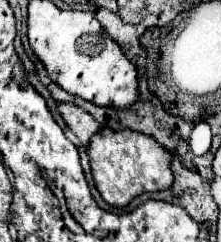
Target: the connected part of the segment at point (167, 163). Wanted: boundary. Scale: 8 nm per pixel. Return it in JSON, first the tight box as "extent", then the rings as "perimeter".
{"extent":[89,129,173,207],"perimeter":[[[101,129],[95,133],[89,145],[89,165],[95,177],[95,185],[101,193],[101,197],[111,207],[125,207],[131,199],[135,199],[141,193],[147,191],[163,191],[169,189],[173,183],[173,171],[171,171],[171,159],[173,155],[161,147],[153,137],[123,129]]]}

